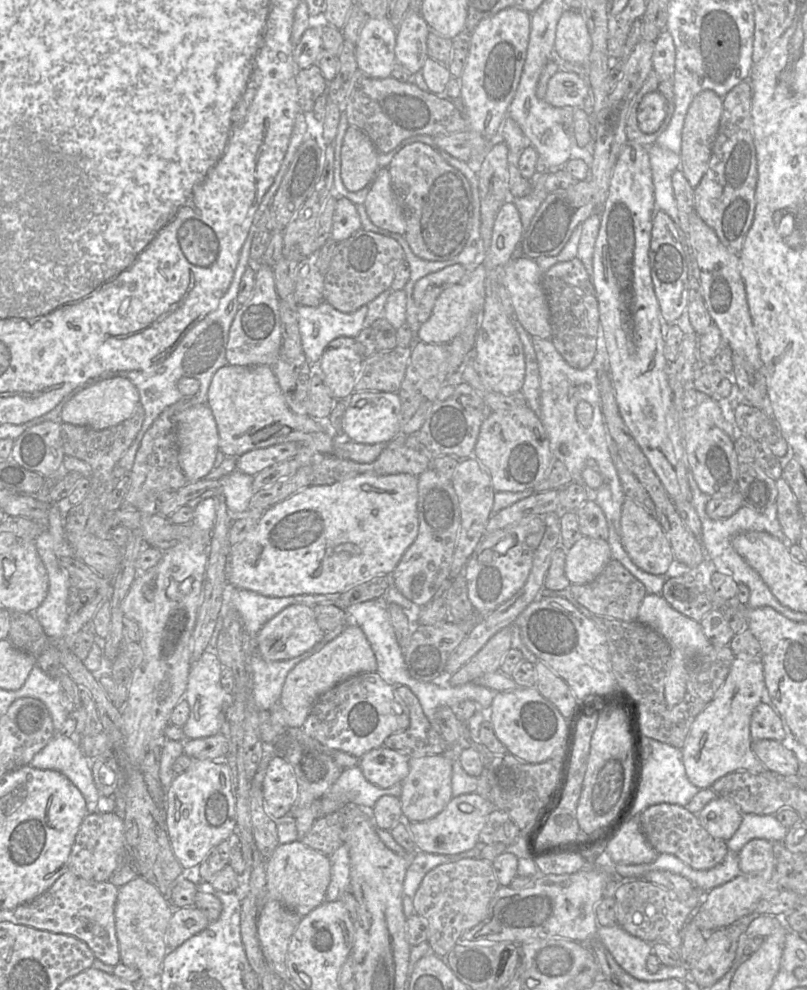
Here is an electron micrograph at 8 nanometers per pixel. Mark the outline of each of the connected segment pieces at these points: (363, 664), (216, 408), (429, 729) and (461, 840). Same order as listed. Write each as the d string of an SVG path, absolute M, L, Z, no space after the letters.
M348 623L340 635L288 673L279 700L287 726L301 728L316 700L337 684L358 674L376 671L376 658L365 634L355 623Z
M227 363L219 368L208 389L207 405L217 424L219 450L227 457L239 457L253 449L285 442L304 445L318 456L333 454L333 437L325 431L325 423L308 415L297 415L289 409L269 365L238 366Z
M406 686L394 687L396 696L408 709L410 725L405 731L390 735L383 746L409 758L440 755L447 751L449 745L434 729L414 693Z
M476 792L462 794L453 797L435 817L422 822L407 823L408 829L416 849L420 852L440 855L459 854L471 850L479 843L479 834L493 809L489 799L483 798Z

